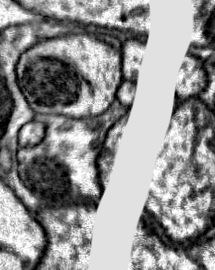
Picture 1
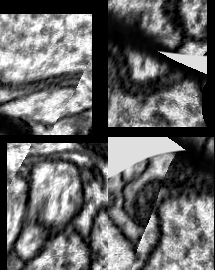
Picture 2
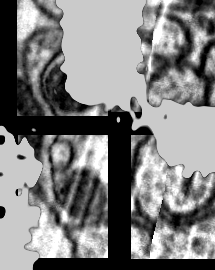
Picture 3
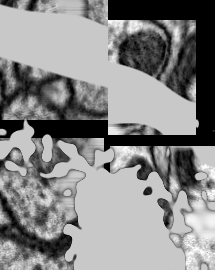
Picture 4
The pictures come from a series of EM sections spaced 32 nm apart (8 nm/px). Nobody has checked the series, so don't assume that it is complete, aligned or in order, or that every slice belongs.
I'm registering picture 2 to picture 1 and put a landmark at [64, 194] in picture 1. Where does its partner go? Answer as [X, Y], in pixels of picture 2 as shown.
[189, 180]

